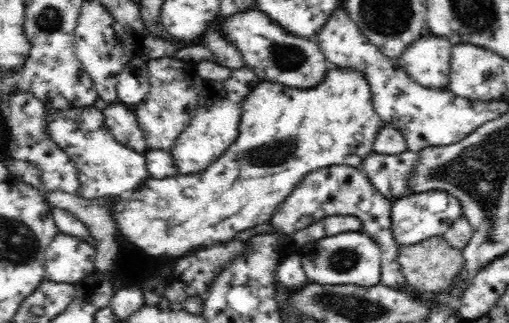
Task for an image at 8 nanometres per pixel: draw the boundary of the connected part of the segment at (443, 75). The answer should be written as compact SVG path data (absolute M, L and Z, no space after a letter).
M424 32L398 56L399 66L425 88L447 89L452 43L444 37Z

